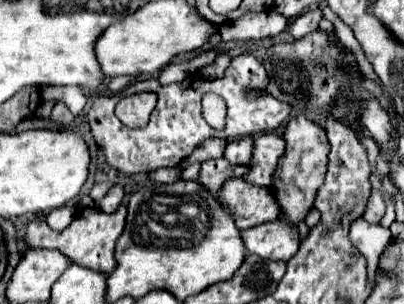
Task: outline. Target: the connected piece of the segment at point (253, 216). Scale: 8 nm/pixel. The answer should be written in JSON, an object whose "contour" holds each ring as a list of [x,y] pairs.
{"contour":[[[230,179],[230,183],[218,191],[218,199],[230,207],[240,229],[276,221],[282,213],[270,187],[258,187],[244,179]]]}

